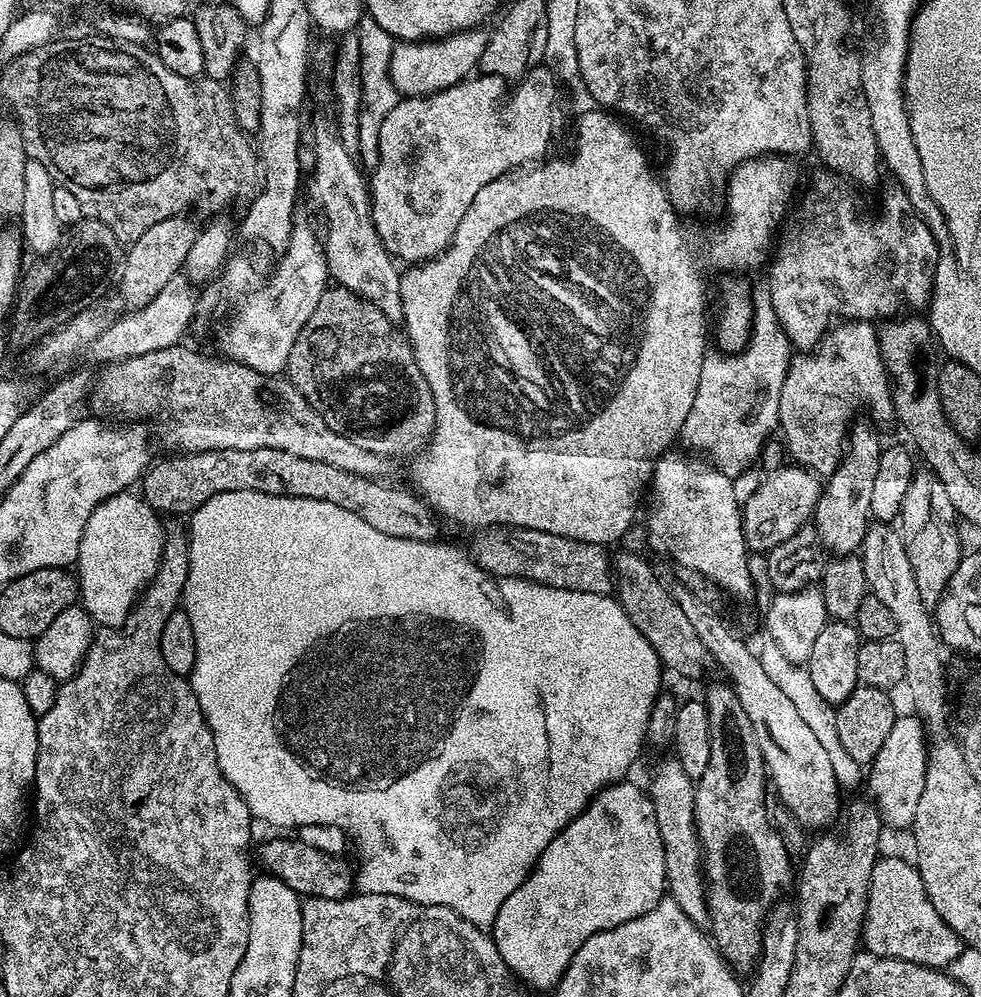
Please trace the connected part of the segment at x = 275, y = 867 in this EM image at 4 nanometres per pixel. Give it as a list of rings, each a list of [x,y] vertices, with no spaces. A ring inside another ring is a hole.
[[[299,838],[292,840],[268,840],[260,848],[260,864],[265,873],[277,876],[290,890],[294,890],[302,898],[326,898],[327,900],[343,900],[353,891],[354,868],[347,864],[344,856],[331,856],[322,850],[314,850],[314,846],[306,846]]]

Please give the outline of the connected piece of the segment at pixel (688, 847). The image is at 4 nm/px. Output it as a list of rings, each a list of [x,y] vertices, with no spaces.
[[[674,758],[661,762],[652,776],[650,787],[654,814],[658,822],[658,834],[664,847],[664,865],[666,866],[666,888],[670,898],[686,910],[691,920],[704,922],[708,920],[708,898],[706,881],[702,871],[702,853],[700,840],[696,836],[696,819],[694,818],[695,783],[682,770]]]

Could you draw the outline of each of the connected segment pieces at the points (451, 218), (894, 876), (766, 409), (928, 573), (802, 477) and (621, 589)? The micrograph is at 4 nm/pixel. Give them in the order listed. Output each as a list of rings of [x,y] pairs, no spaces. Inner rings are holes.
[[[530,68],[528,75],[515,85],[516,93],[509,100],[504,97],[503,78],[476,75],[469,75],[430,96],[400,98],[380,123],[376,169],[370,176],[370,211],[380,243],[389,256],[400,262],[405,260],[405,265],[423,264],[446,251],[478,190],[499,176],[539,161],[552,140],[552,111],[556,108],[558,81],[551,68]]]
[[[881,855],[872,868],[872,877],[868,883],[868,905],[864,915],[862,944],[875,956],[889,956],[895,960],[905,960],[911,964],[922,964],[933,970],[947,969],[962,951],[962,941],[947,922],[940,917],[938,910],[930,902],[920,877],[920,869],[915,863],[903,860],[900,856]]]
[[[766,284],[753,287],[752,297],[752,334],[743,352],[721,353],[713,352],[705,355],[702,364],[702,374],[699,375],[698,390],[695,391],[693,405],[683,423],[681,441],[692,449],[710,454],[717,471],[736,478],[752,462],[759,459],[764,444],[771,433],[779,427],[780,411],[778,402],[781,401],[782,385],[788,373],[792,357],[792,347],[784,331],[777,321],[777,314],[770,300],[769,288]]]
[[[930,470],[917,471],[906,490],[898,517],[898,531],[904,537],[906,558],[914,566],[914,582],[918,582],[918,594],[926,602],[943,600],[954,570],[962,559],[960,532],[956,529],[958,517],[954,502],[946,494],[946,486]]]
[[[785,466],[763,479],[764,485],[742,504],[744,544],[752,554],[767,554],[774,546],[786,542],[786,538],[793,536],[799,528],[805,527],[813,519],[822,491],[821,477],[803,466]]]
[[[625,550],[614,560],[614,592],[620,605],[626,610],[630,622],[638,628],[650,646],[660,656],[665,669],[673,668],[680,676],[689,676],[696,680],[710,664],[708,651],[702,646],[698,634],[694,634],[694,626],[690,626],[690,618],[682,614],[679,599],[664,589],[664,584],[652,573],[652,568],[636,550]]]

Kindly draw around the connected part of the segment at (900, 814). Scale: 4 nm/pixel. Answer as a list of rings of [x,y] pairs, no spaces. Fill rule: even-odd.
[[[897,715],[894,726],[890,726],[890,735],[882,742],[882,750],[870,761],[872,768],[868,772],[868,788],[872,791],[871,799],[880,814],[881,821],[892,828],[911,829],[914,814],[918,814],[918,798],[922,798],[922,786],[926,782],[926,766],[928,765],[929,741],[926,739],[926,729],[915,715]]]

